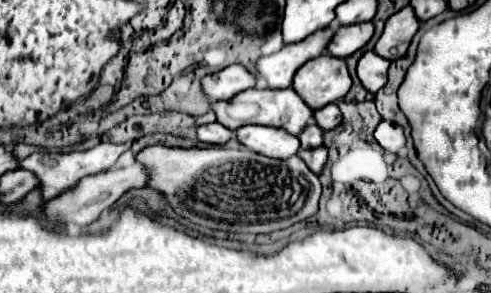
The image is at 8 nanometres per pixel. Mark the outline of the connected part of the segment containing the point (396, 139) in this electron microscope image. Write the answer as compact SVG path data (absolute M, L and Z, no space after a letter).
M379 122L379 126L375 128L373 132L375 140L379 142L379 146L387 152L393 152L397 154L403 146L405 146L405 134L403 134L403 128L401 126L395 126L391 122Z

